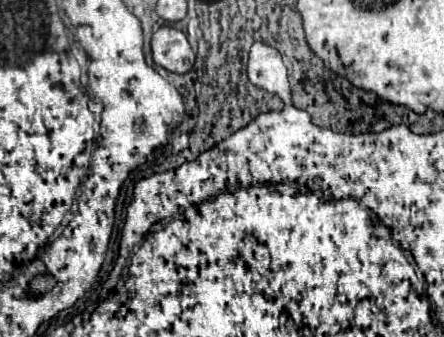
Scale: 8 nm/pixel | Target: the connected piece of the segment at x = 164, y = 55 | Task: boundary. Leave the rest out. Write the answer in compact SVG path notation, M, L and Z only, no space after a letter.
M166 25L152 37L152 57L156 65L172 73L188 73L196 59L186 35Z

